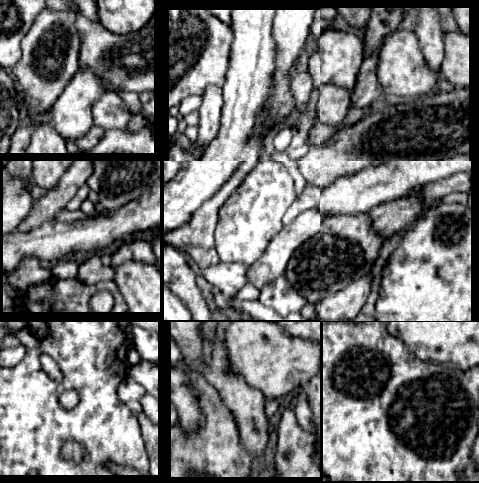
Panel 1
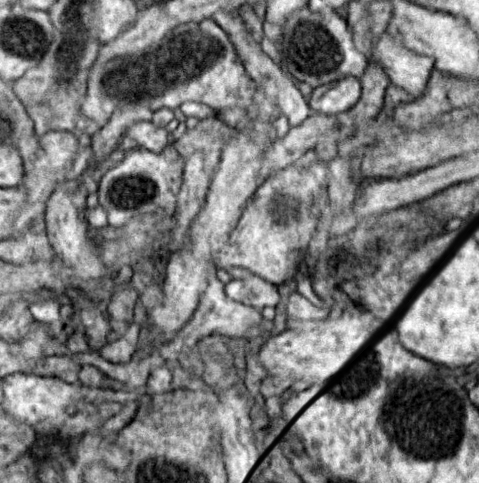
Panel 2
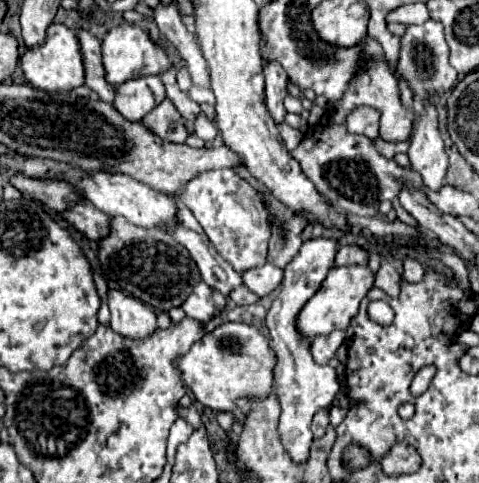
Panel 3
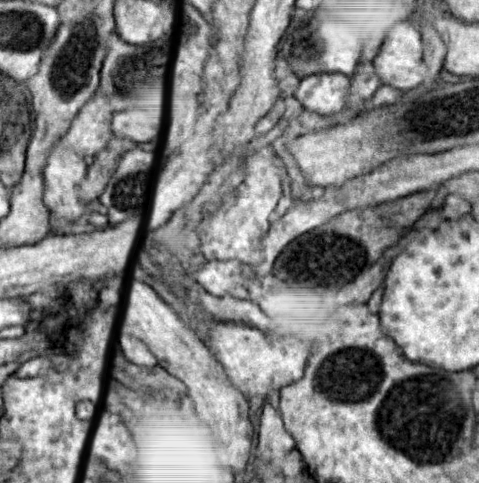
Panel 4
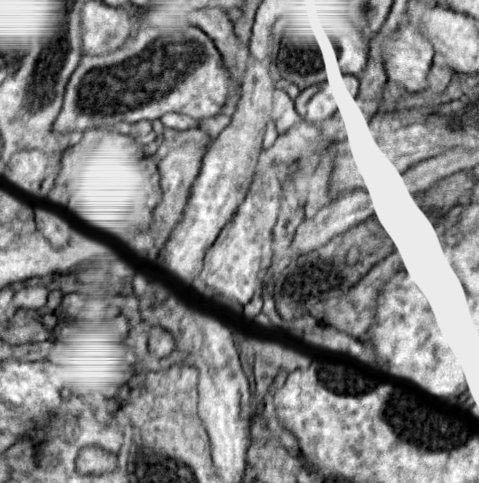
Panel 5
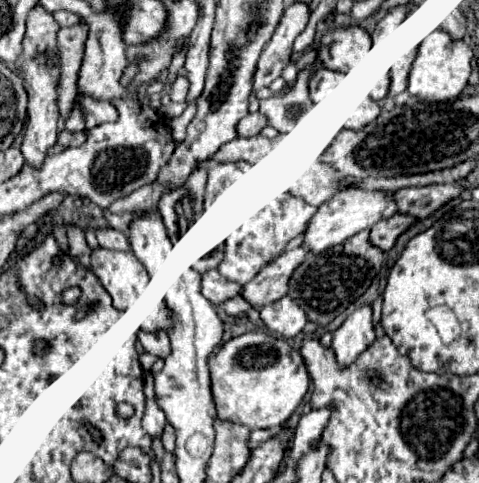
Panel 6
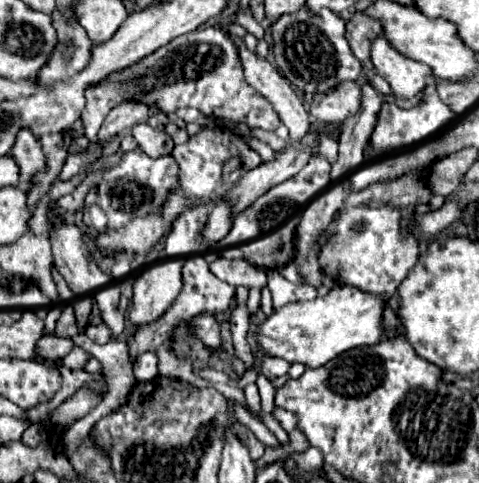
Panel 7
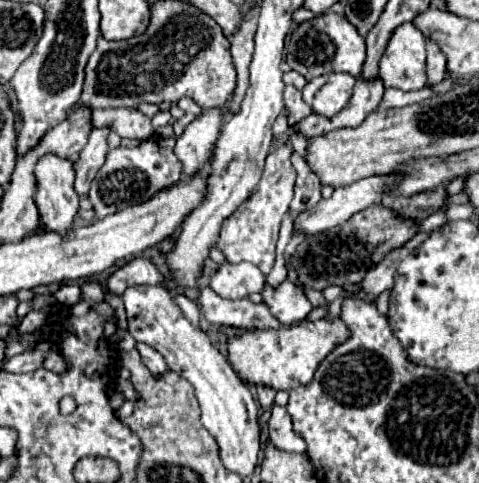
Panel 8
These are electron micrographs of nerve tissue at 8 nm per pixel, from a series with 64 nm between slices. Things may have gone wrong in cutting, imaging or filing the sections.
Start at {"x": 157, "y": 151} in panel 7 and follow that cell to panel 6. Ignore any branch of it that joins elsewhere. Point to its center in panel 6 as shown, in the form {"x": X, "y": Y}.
{"x": 96, "y": 113}

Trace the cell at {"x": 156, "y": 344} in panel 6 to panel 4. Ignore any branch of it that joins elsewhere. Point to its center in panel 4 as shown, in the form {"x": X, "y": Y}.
{"x": 133, "y": 350}

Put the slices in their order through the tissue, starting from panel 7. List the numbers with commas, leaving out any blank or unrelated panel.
7, 2, 5, 8, 4, 1, 3, 6

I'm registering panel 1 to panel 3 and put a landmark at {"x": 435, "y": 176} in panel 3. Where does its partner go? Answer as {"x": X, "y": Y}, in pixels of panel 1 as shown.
{"x": 46, "y": 165}

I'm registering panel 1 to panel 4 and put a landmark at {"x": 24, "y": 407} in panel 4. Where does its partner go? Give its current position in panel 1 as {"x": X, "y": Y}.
{"x": 8, "y": 395}

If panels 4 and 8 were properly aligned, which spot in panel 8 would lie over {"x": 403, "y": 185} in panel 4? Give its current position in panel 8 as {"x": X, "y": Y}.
{"x": 409, "y": 187}

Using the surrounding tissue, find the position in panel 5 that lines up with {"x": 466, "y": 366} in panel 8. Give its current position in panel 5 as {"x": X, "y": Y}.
{"x": 446, "y": 389}

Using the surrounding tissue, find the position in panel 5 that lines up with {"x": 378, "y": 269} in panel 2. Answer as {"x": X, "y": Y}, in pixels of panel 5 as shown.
{"x": 344, "y": 281}

